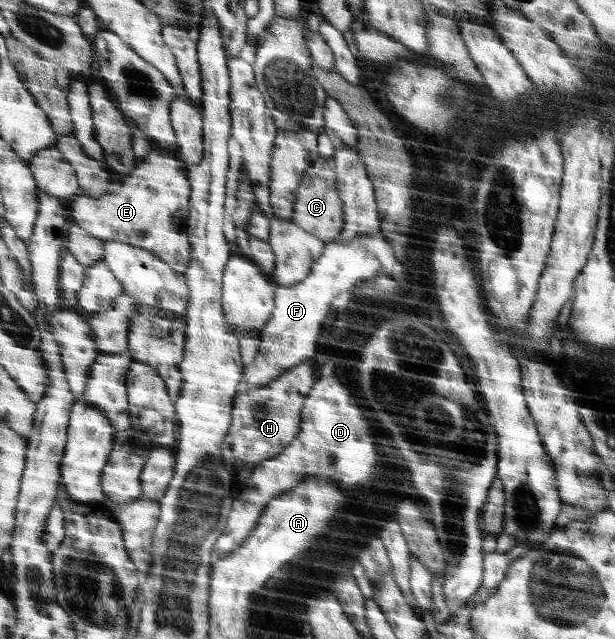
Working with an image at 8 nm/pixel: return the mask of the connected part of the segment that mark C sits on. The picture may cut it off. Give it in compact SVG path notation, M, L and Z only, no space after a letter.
M320 157L306 172L296 194L295 209L291 222L304 227L309 234L316 235L326 244L337 240L344 229L344 201L340 198L337 186L336 170L333 170L333 160Z

